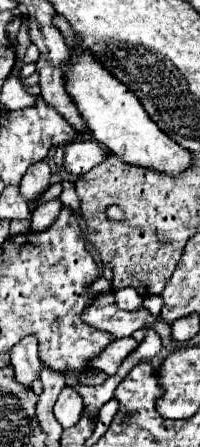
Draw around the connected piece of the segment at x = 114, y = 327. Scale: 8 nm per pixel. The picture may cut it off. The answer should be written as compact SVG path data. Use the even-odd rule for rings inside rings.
M112 292L99 293L95 302L83 312L83 320L99 330L105 330L113 334L115 338L125 338L131 336L135 330L141 328L155 328L159 322L157 316L153 316L145 306L125 312L115 304Z

